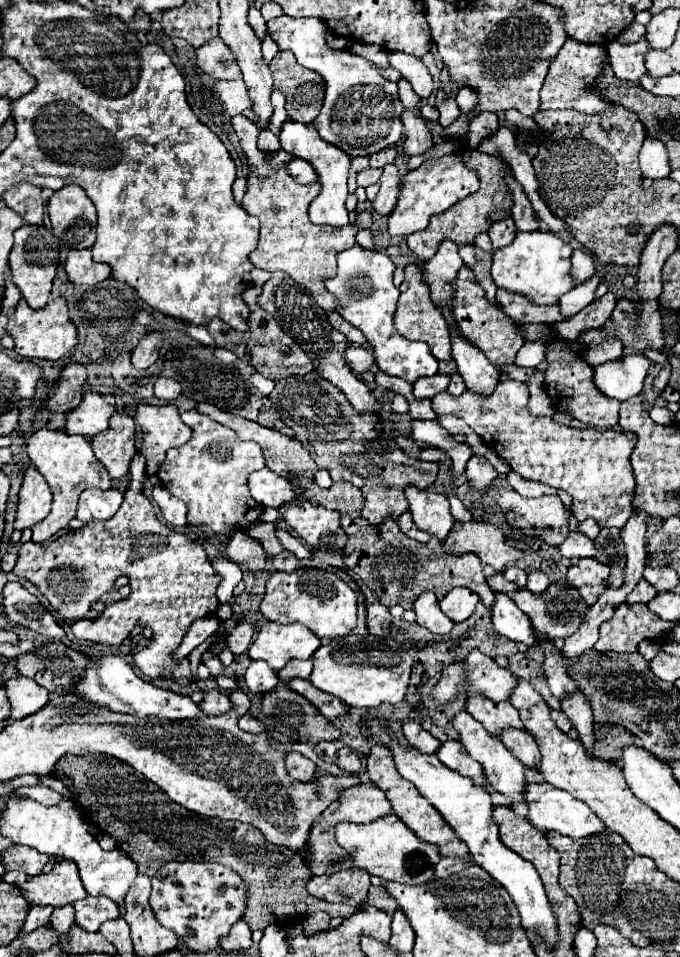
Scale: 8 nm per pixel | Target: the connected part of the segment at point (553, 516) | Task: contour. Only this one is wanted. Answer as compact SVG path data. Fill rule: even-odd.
M507 490L507 492L501 494L497 504L505 512L505 522L509 526L521 528L525 536L541 538L543 542L555 544L555 546L559 546L567 538L567 532L569 532L569 512L567 512L565 504L561 502L561 498L557 494L539 496L539 498L523 498L515 490Z

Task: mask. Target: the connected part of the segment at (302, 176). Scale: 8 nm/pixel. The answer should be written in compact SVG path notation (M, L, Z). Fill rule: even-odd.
M293 158L289 162L289 174L299 182L299 184L311 184L311 182L317 182L317 176L311 168L311 164L307 164L305 160L299 160L299 158Z

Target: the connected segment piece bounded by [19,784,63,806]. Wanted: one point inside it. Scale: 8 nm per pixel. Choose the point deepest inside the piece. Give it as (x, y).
(41, 793)

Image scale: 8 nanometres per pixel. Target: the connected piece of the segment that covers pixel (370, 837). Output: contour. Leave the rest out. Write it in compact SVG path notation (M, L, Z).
M387 814L371 824L337 824L337 844L343 846L357 868L367 870L383 880L393 880L409 886L423 886L435 878L435 864L439 862L439 848L419 840L395 814Z

